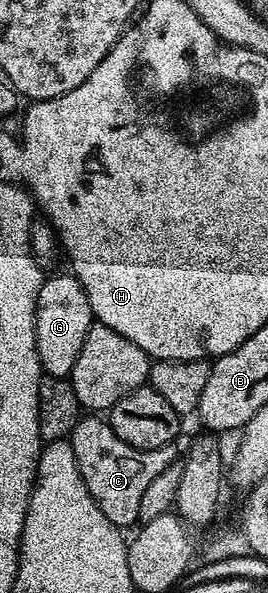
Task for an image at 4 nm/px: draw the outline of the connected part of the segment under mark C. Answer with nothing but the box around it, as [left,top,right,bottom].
[68,415,178,530]

